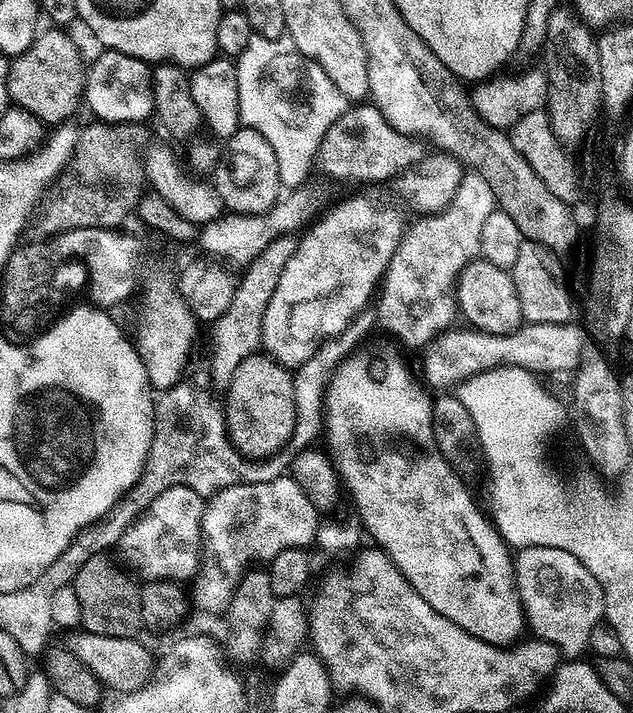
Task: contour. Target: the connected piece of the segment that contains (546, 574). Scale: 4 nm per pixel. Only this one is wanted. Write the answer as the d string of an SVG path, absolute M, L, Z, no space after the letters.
M530 546L515 553L516 589L524 606L527 625L537 637L550 642L561 657L580 658L589 651L590 634L604 620L604 585L561 548Z

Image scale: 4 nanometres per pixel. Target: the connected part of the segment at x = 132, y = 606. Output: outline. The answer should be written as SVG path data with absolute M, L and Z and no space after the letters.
M103 552L94 554L94 558L86 558L82 570L78 570L71 582L74 594L78 594L78 606L82 606L80 622L83 631L90 634L106 634L110 638L135 637L144 623L140 584L132 581L110 557L108 552Z

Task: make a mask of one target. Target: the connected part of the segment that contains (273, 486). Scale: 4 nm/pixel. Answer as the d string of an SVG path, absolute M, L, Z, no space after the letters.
M288 474L274 478L274 482L230 486L207 497L202 533L206 559L191 581L191 603L195 607L197 604L204 612L223 613L232 603L236 583L249 567L248 560L263 557L264 561L271 562L275 556L282 554L282 550L307 549L316 531L317 536L321 531L320 516L298 482L294 482Z

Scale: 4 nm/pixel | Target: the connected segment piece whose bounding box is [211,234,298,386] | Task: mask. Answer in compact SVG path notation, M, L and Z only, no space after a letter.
M287 234L274 238L254 262L239 273L234 298L230 298L230 306L226 306L226 314L222 314L211 325L212 328L212 376L227 386L234 378L234 370L238 370L246 358L257 355L262 344L262 322L266 314L266 306L270 306L270 298L274 298L274 290L278 287L278 278L282 278L282 270L286 270L286 262L296 252L298 240L295 235Z

